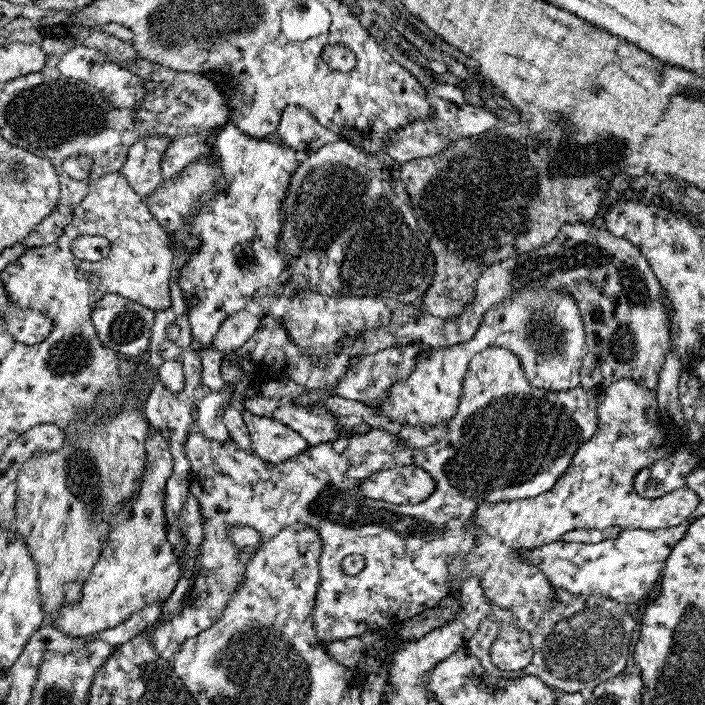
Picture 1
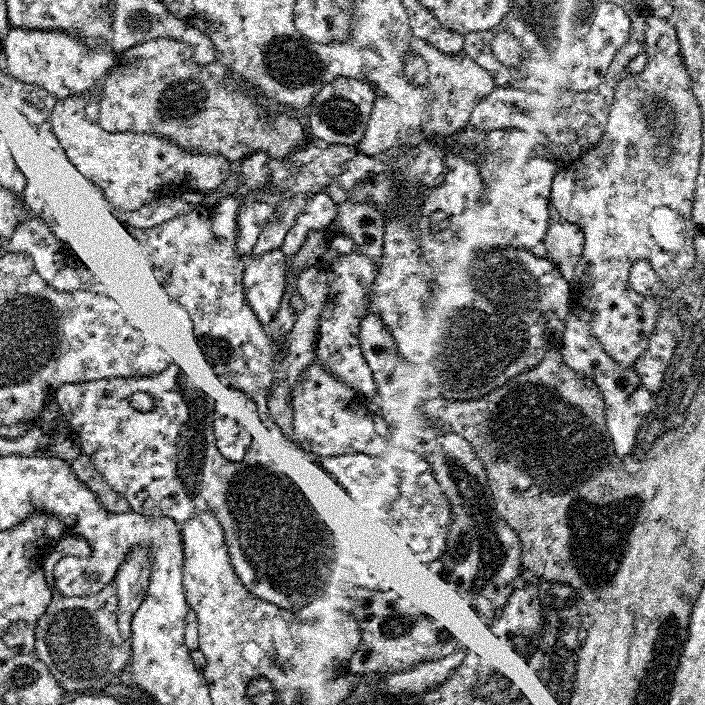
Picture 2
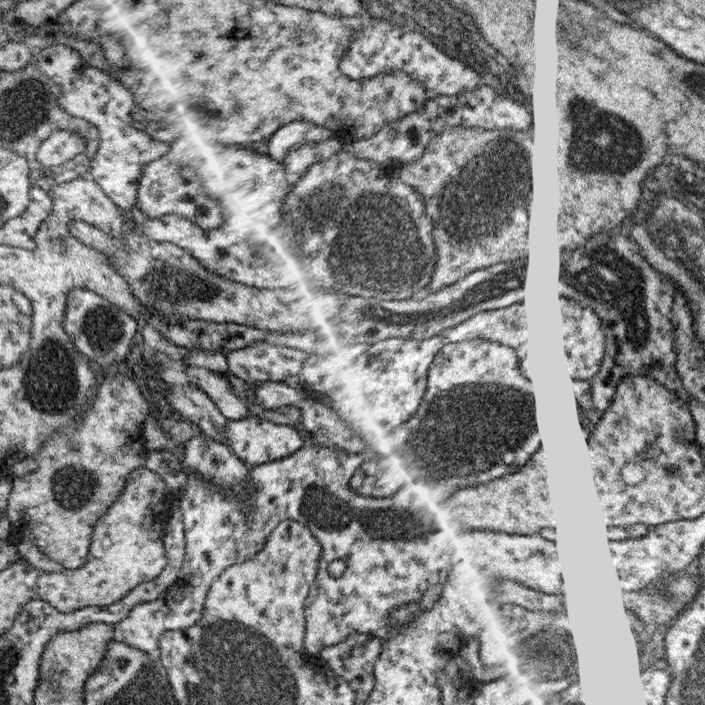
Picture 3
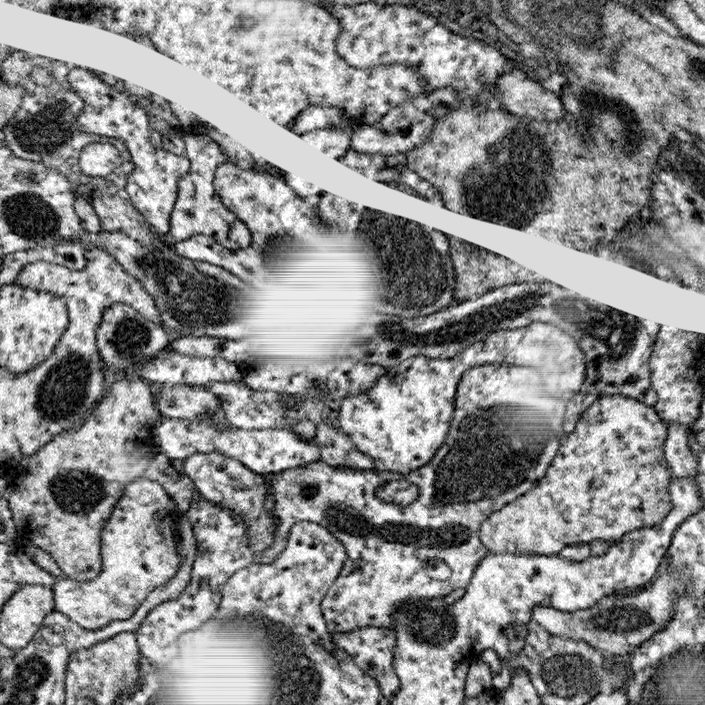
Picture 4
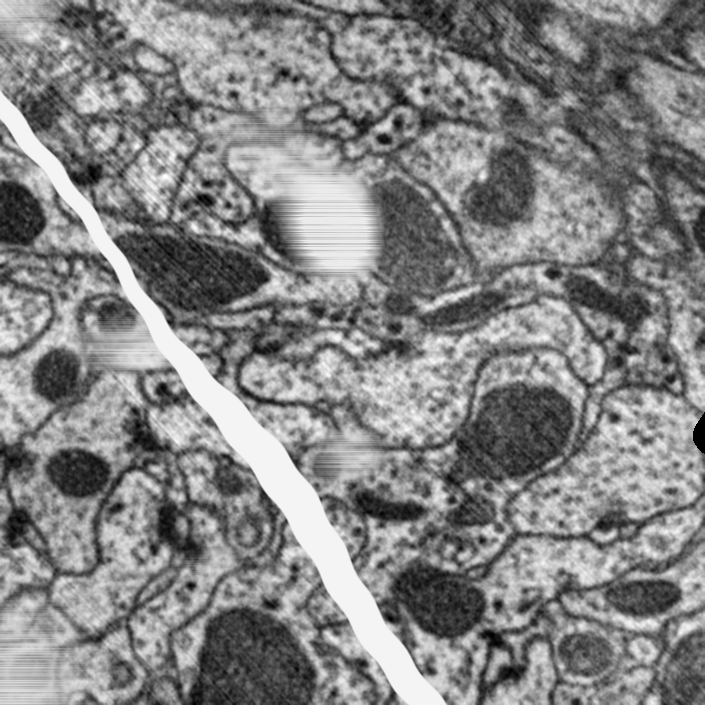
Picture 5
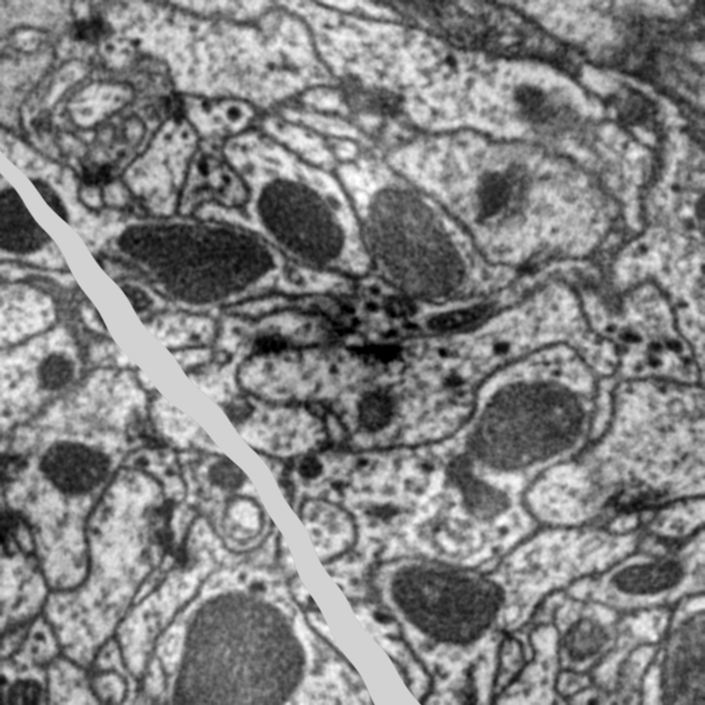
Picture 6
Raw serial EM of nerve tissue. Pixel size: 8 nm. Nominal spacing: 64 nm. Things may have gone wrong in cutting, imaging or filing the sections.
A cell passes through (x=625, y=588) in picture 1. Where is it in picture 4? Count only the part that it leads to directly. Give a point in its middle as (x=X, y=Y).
(x=436, y=642)

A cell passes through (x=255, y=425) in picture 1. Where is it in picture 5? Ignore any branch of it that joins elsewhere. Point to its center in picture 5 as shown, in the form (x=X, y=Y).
(x=189, y=424)

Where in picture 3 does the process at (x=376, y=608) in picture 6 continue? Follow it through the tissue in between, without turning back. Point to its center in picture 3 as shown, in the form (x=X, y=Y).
(x=353, y=657)

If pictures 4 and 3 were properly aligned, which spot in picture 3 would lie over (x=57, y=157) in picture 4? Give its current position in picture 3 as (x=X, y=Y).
(x=20, y=141)

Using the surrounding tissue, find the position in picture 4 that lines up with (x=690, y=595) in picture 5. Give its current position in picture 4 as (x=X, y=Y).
(x=665, y=620)

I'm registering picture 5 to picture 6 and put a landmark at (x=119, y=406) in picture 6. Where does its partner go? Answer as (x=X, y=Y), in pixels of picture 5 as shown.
(x=122, y=411)

